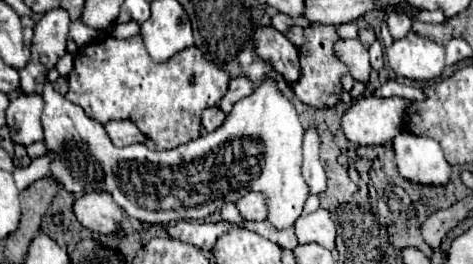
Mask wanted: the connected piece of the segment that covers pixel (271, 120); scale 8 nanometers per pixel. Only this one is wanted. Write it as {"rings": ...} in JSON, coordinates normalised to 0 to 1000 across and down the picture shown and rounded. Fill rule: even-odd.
{"rings":[[[95,299],[91,330],[91,511],[99,580],[112,587],[104,617],[104,663],[133,701],[137,723],[167,739],[184,723],[235,731],[239,761],[260,799],[302,845],[362,845],[378,830],[433,830],[471,777],[471,731],[543,723],[560,739],[564,837],[581,867],[607,867],[636,814],[641,769],[653,746],[653,708],[638,663],[641,481],[628,420],[611,375],[603,375],[577,299],[560,299],[526,367],[501,383],[480,436],[476,466],[455,496],[425,511],[412,534],[378,549],[362,572],[315,572],[302,542],[243,557],[214,466],[184,443],[180,420],[125,360],[112,322]]]}

